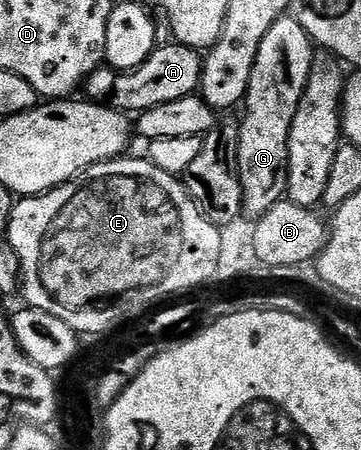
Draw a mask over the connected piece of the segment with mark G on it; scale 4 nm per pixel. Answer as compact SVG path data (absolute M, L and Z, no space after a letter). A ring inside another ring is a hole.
M292 17L275 21L267 37L263 37L263 45L259 45L259 57L255 57L255 69L251 69L251 85L247 89L243 104L245 119L240 120L241 137L237 140L237 171L241 174L241 210L246 216L250 215L250 220L260 219L267 209L271 209L271 205L282 202L286 194L291 121L295 121L299 101L307 89L307 77L313 68L314 58L313 40L305 32L303 25L299 25L299 21Z

